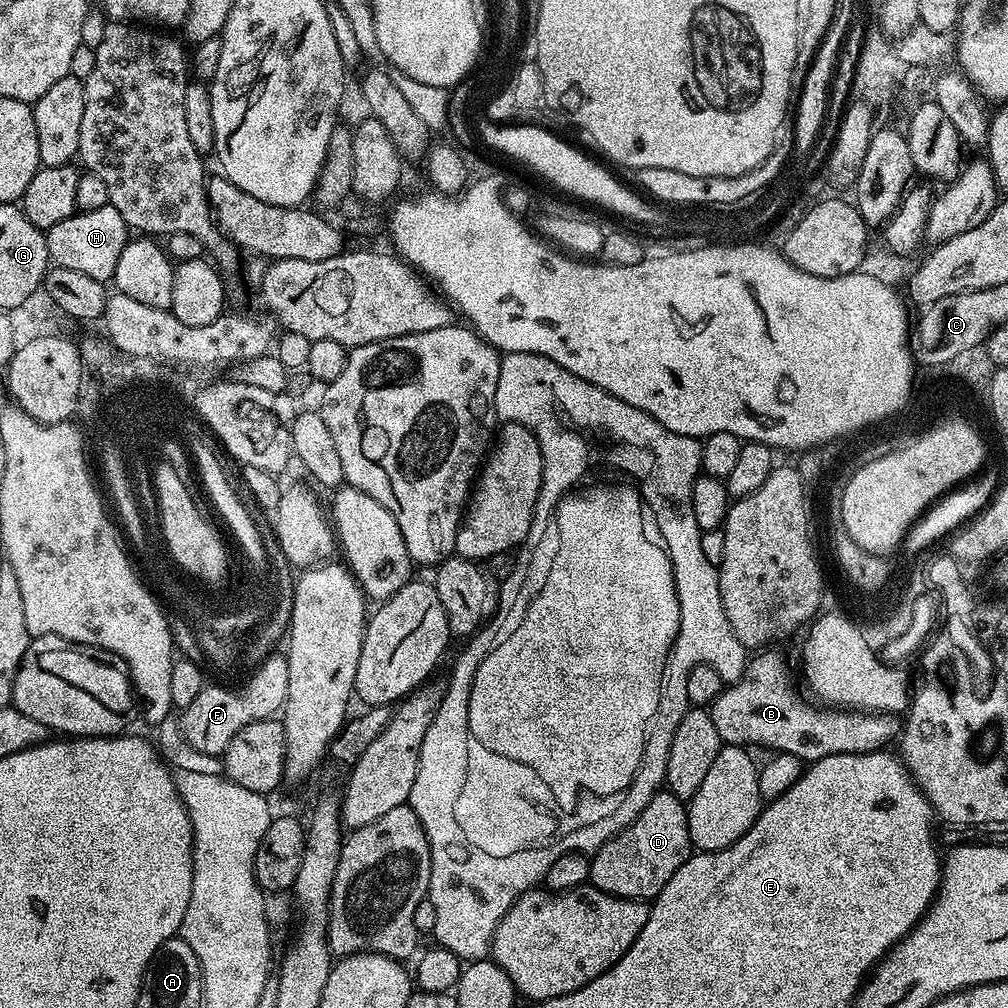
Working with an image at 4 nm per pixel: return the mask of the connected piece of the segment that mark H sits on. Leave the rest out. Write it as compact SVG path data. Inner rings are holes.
M109 203L102 206L102 210L77 211L75 216L66 218L66 222L58 222L58 226L46 229L48 258L55 267L78 270L78 274L87 274L89 278L105 282L115 277L118 258L122 258L122 250L129 239L128 224Z

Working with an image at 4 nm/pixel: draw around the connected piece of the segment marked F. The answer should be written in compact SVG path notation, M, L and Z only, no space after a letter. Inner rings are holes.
M273 654L262 661L252 672L253 676L241 688L223 688L220 684L209 683L179 713L180 728L184 731L184 740L196 752L204 756L223 757L230 742L250 722L271 720L283 709L288 700L288 662L283 655Z

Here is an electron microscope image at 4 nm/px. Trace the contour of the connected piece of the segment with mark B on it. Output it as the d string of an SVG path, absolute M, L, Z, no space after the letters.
M762 650L755 653L748 661L746 670L740 681L729 685L727 688L721 689L719 695L712 700L708 706L708 711L711 714L711 721L714 722L714 728L718 731L718 736L721 743L738 745L740 747L753 746L756 744L758 746L764 746L770 748L772 752L777 753L788 753L792 757L796 757L801 762L809 764L814 761L820 761L822 758L833 757L834 754L852 754L852 753L870 753L881 751L892 738L893 740L899 735L901 731L902 724L895 715L891 713L867 713L865 711L855 711L855 710L839 710L836 708L825 708L822 706L816 706L814 708L810 703L802 700L796 693L794 693L794 676L792 670L787 662L787 660L780 654L772 652L776 650Z

